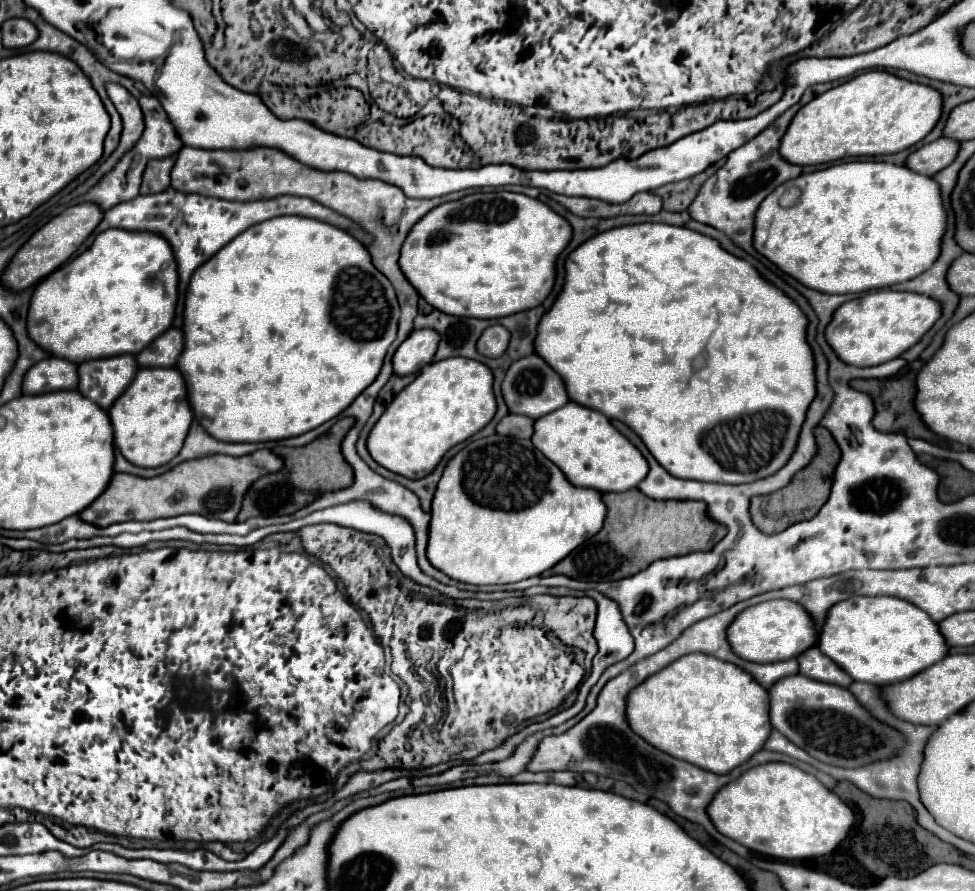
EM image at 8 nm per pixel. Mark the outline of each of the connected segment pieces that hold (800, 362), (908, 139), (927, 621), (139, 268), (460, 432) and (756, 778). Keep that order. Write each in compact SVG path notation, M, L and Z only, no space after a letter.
M629 224L601 232L583 242L565 262L565 286L551 306L551 310L539 322L535 338L535 352L551 364L565 380L569 398L587 408L599 410L609 418L625 422L633 428L645 446L653 452L657 462L677 478L721 484L747 484L771 476L781 470L797 448L801 424L805 412L817 394L815 382L815 356L807 342L807 316L803 310L785 296L783 290L765 280L749 262L729 254L721 244L709 236L693 232L683 226L669 224Z
M869 70L805 104L791 120L779 152L787 162L799 166L835 162L849 156L895 154L921 142L935 128L941 112L943 96L939 90L903 80L885 70Z
M855 596L829 610L819 636L819 650L839 664L853 680L891 686L943 660L949 646L937 622L921 608L891 596Z
M111 228L101 232L93 246L71 264L55 270L39 282L27 316L29 338L51 356L81 364L91 358L137 354L165 332L175 316L179 272L171 244L157 232Z
M445 358L425 366L417 378L399 392L377 420L367 438L367 450L375 462L405 478L425 478L441 462L447 450L483 430L497 412L493 372L469 358Z
M769 762L747 770L735 782L721 788L707 808L715 828L753 852L805 860L831 854L855 824L853 810L813 774L793 764Z

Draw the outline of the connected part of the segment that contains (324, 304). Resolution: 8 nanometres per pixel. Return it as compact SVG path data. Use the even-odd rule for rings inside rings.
M277 216L273 220L265 220L245 230L241 236L231 240L221 252L217 252L211 260L201 264L197 272L193 272L185 298L185 324L183 324L185 350L179 356L177 370L181 370L187 382L189 402L193 406L195 418L213 438L223 442L269 442L269 440L293 438L339 416L349 404L353 404L353 400L369 384L373 384L373 380L377 378L383 366L389 346L397 338L397 322L399 322L399 304L393 284L373 266L367 248L357 238L353 238L351 234L347 234L345 230L333 224L325 224L323 220L313 220L305 216Z

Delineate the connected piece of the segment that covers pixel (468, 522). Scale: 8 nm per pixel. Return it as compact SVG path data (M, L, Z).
M489 436L469 442L447 464L433 498L427 558L447 576L467 584L509 584L539 576L567 558L605 522L607 506L597 490L569 484L565 474L531 440Z

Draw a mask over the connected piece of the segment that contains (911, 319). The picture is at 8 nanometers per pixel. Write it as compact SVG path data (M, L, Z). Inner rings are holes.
M875 290L863 298L845 302L833 314L833 320L825 330L825 338L843 362L851 366L877 366L899 358L915 346L939 318L941 304L937 304L937 300L929 300L929 296L897 290Z

